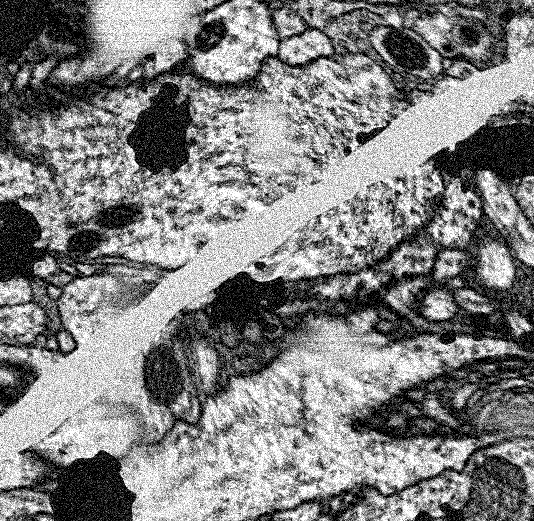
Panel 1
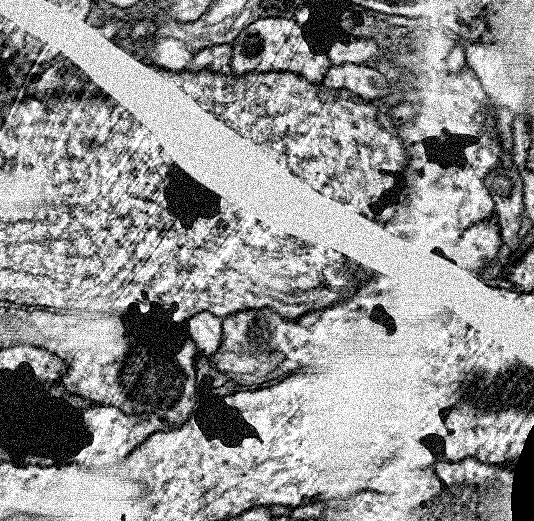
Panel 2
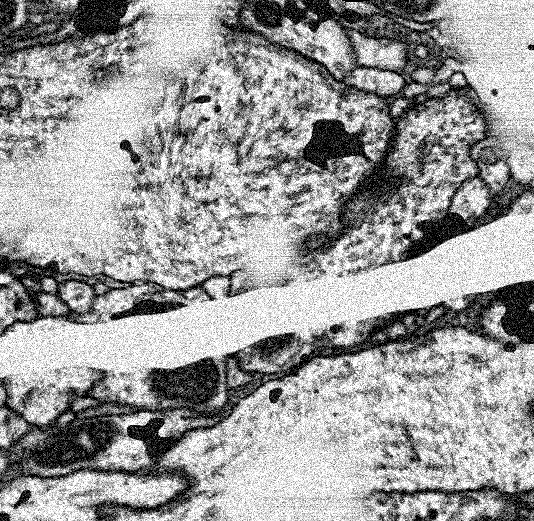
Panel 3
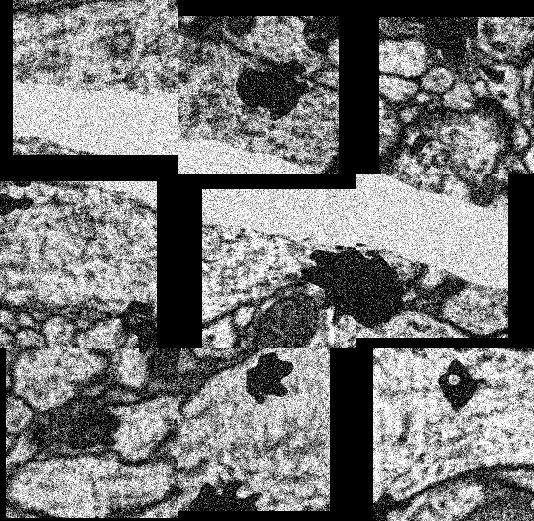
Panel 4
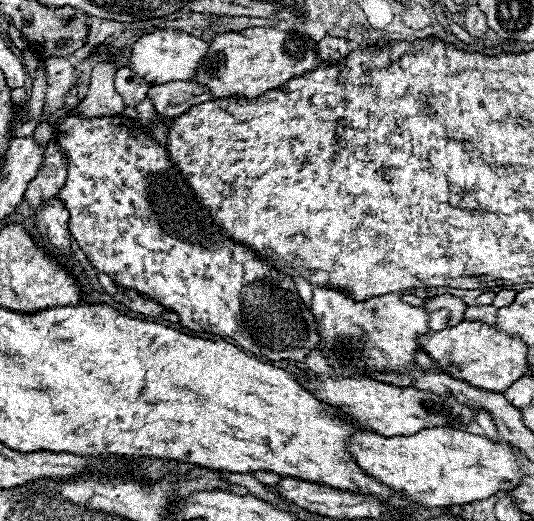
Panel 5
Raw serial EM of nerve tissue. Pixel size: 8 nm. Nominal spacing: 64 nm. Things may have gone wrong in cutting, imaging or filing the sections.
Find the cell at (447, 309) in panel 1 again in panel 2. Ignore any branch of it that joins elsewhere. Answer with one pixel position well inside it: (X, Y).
(479, 245)

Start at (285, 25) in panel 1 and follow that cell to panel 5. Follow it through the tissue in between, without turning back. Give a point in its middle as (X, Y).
(161, 57)

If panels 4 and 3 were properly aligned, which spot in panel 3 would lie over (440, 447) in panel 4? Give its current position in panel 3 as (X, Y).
(437, 454)

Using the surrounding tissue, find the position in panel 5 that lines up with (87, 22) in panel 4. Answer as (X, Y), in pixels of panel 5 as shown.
(451, 74)

